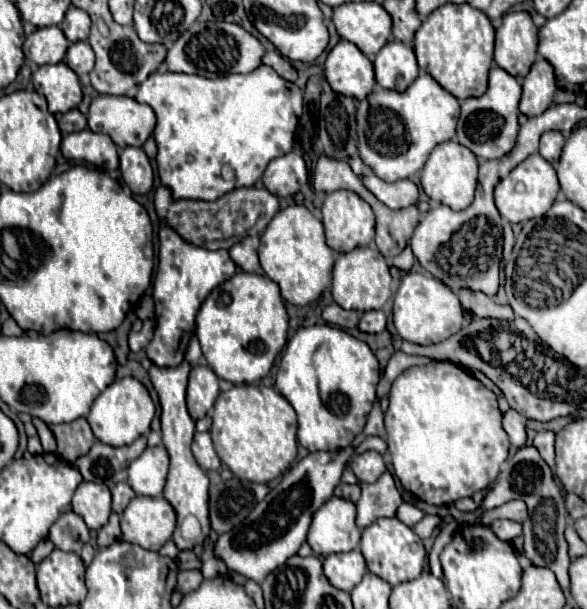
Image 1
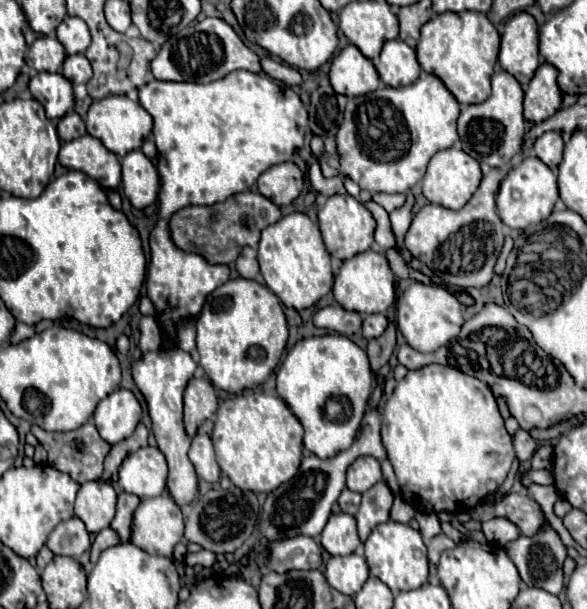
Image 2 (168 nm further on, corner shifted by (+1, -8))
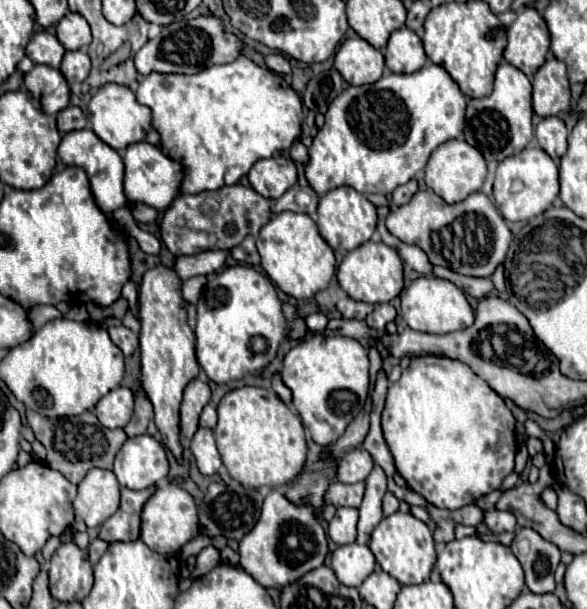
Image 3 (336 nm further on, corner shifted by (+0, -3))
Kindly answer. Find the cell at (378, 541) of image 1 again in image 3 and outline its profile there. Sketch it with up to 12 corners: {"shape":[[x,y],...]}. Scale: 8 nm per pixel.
{"shape":[[411,513],[381,519],[369,547],[401,585],[427,581],[433,531]]}

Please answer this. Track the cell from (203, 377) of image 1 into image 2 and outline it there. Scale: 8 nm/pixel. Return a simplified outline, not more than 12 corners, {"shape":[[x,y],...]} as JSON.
{"shape":[[206,376],[192,378],[184,392],[184,426],[194,438],[214,416],[218,400]]}

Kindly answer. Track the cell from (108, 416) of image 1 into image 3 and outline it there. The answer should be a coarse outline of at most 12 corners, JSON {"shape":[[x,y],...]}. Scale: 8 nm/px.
{"shape":[[109,391],[95,407],[107,429],[125,427],[133,415],[133,393]]}

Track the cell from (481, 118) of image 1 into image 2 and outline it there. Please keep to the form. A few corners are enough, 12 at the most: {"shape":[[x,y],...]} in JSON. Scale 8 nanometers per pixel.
{"shape":[[504,70],[492,94],[464,106],[462,150],[508,166],[522,148],[522,88]]}

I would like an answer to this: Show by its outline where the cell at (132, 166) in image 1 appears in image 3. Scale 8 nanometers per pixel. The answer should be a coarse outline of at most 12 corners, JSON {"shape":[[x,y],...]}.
{"shape":[[147,141],[127,147],[125,195],[165,211],[185,167]]}

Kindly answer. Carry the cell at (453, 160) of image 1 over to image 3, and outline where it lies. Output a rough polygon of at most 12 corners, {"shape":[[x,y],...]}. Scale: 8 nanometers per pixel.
{"shape":[[451,139],[425,167],[425,183],[453,205],[479,191],[483,155]]}

